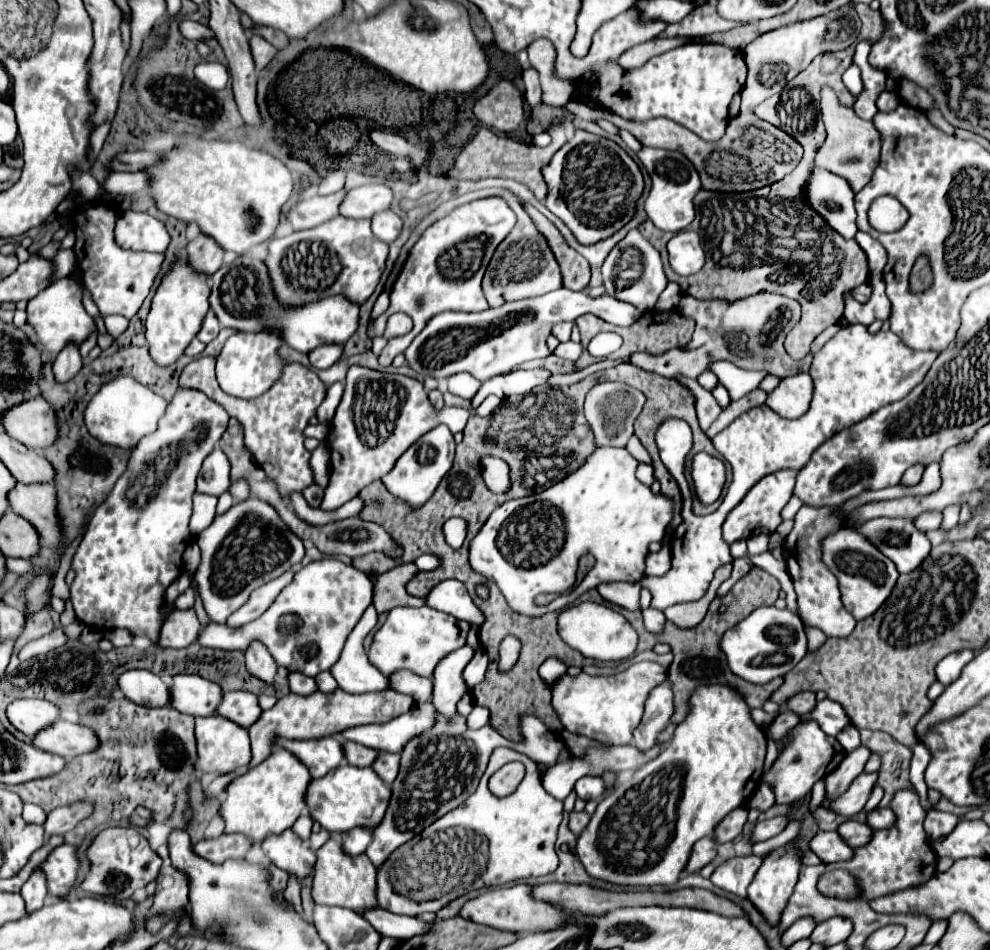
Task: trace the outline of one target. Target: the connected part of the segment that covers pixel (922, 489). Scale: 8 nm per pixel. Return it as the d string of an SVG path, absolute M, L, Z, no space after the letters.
M931 462L931 464L925 468L923 480L915 486L915 492L927 494L927 492L937 490L939 484L941 484L941 478L939 478L939 464L937 464L937 462Z

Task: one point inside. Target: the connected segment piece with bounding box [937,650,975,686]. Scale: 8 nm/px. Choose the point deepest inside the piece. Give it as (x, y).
(951, 666)

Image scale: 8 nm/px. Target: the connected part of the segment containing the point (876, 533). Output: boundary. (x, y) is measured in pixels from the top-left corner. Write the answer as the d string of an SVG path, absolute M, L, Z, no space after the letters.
M875 518L863 524L863 528L857 528L857 532L871 538L871 542L895 562L901 574L919 568L919 564L931 554L929 538L919 532L911 520Z

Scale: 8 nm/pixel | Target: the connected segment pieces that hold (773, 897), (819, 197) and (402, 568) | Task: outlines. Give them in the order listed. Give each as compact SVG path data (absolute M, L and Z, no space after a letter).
M797 840L787 842L785 846L769 852L767 856L763 856L763 864L757 870L757 874L749 886L749 900L759 908L759 912L769 920L769 924L779 924L779 916L797 884L797 876L803 866L799 856L801 856L801 850L797 846Z
M815 168L807 182L807 196L811 206L835 228L843 238L855 238L857 234L857 214L853 206L853 190L847 180Z
M414 563L397 564L377 578L373 604L377 612L391 612L395 606L423 606L423 598L415 598L405 592L405 584L409 578L418 573Z

